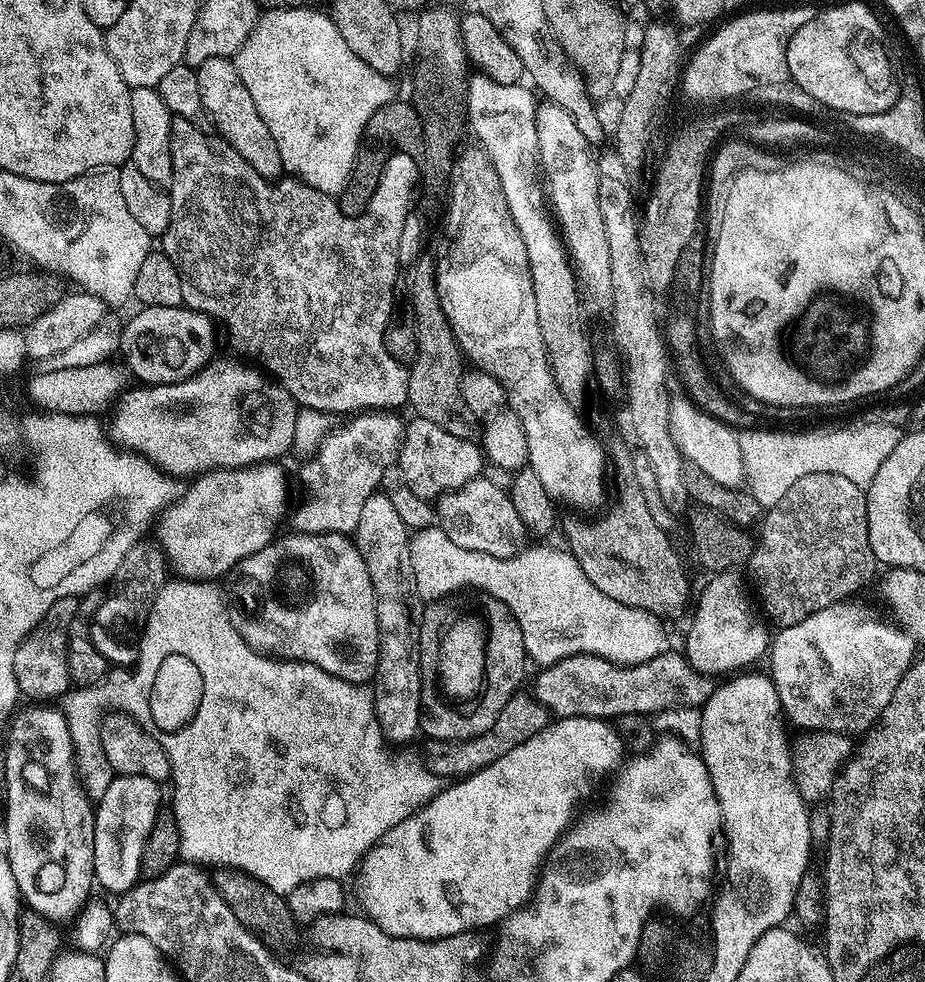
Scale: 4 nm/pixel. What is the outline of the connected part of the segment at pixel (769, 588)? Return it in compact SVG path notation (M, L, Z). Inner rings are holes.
M833 472L806 474L806 478L798 478L798 482L794 482L794 486L790 486L790 490L786 490L786 494L782 494L782 498L765 512L768 513L765 516L763 513L760 536L758 532L746 572L752 575L752 584L756 587L755 599L758 604L760 599L765 612L763 615L773 625L776 623L780 628L794 626L826 606L855 597L863 584L871 582L878 569L878 561L874 550L870 550L866 492L850 482L850 478L842 478L842 474Z

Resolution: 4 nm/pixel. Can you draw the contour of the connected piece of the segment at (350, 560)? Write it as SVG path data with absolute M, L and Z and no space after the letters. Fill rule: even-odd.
M281 535L279 538L273 539L272 543L267 544L262 550L258 550L258 554L250 554L250 558L242 558L236 563L236 567L227 581L227 583L229 582L227 591L230 593L231 603L234 605L234 611L231 613L233 624L252 648L257 648L277 658L301 660L307 664L313 664L351 684L367 685L376 675L380 657L380 631L378 630L378 610L376 609L374 586L370 582L370 570L366 570L366 562L362 562L362 554L347 535L291 535L284 537Z

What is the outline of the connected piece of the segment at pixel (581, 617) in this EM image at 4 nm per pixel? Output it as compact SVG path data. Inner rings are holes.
M433 526L419 529L412 536L412 545L408 551L411 579L415 580L421 597L425 601L439 601L448 598L451 592L460 592L463 588L480 590L489 599L505 606L514 614L522 629L523 645L526 646L529 659L537 667L548 667L562 658L575 655L591 655L606 658L615 664L641 664L669 651L667 627L663 627L661 617L636 607L623 606L602 594L590 578L583 573L577 559L567 549L536 546L510 559L500 559L492 554L482 554L474 550L462 550L454 546L443 528Z

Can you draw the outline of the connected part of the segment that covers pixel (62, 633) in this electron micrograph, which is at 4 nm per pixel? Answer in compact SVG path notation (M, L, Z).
M75 596L58 598L58 602L42 614L42 622L38 622L38 626L34 626L34 630L30 630L28 637L18 646L14 654L14 678L20 687L21 697L37 696L40 699L37 701L52 702L73 687L68 661L68 635L70 622L74 622L79 605L79 599Z

